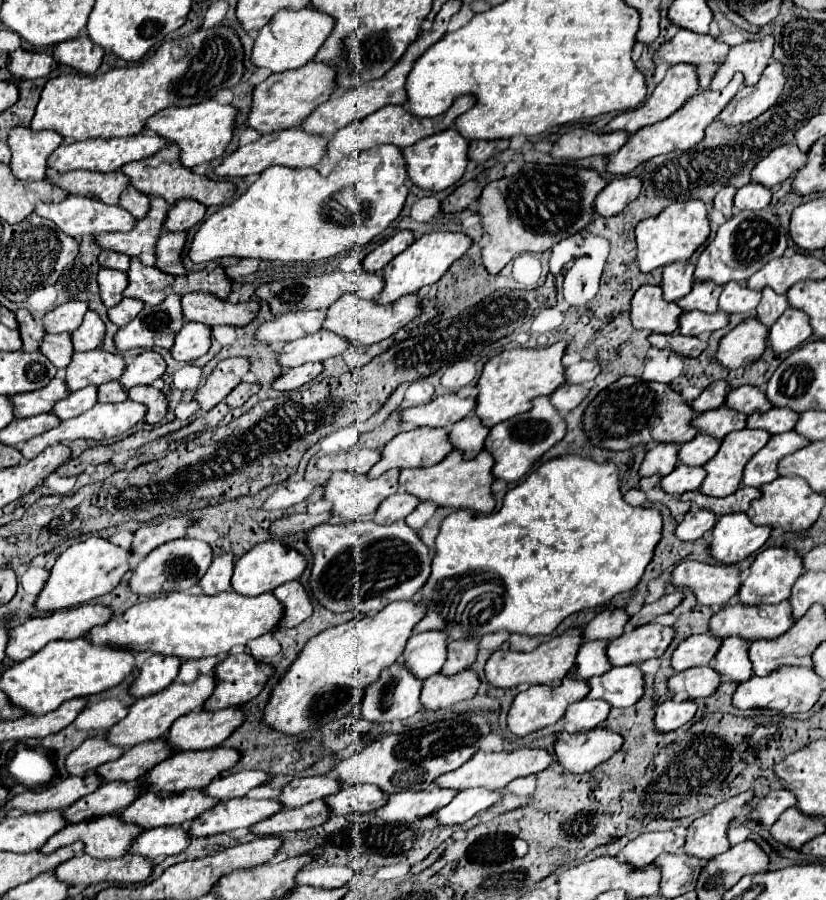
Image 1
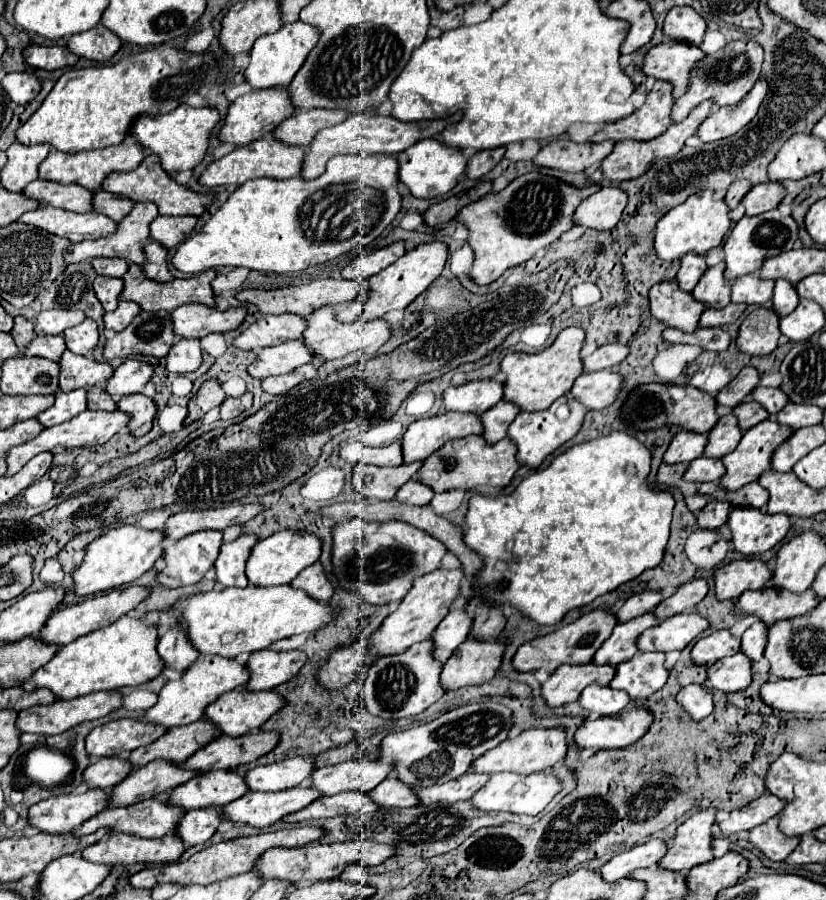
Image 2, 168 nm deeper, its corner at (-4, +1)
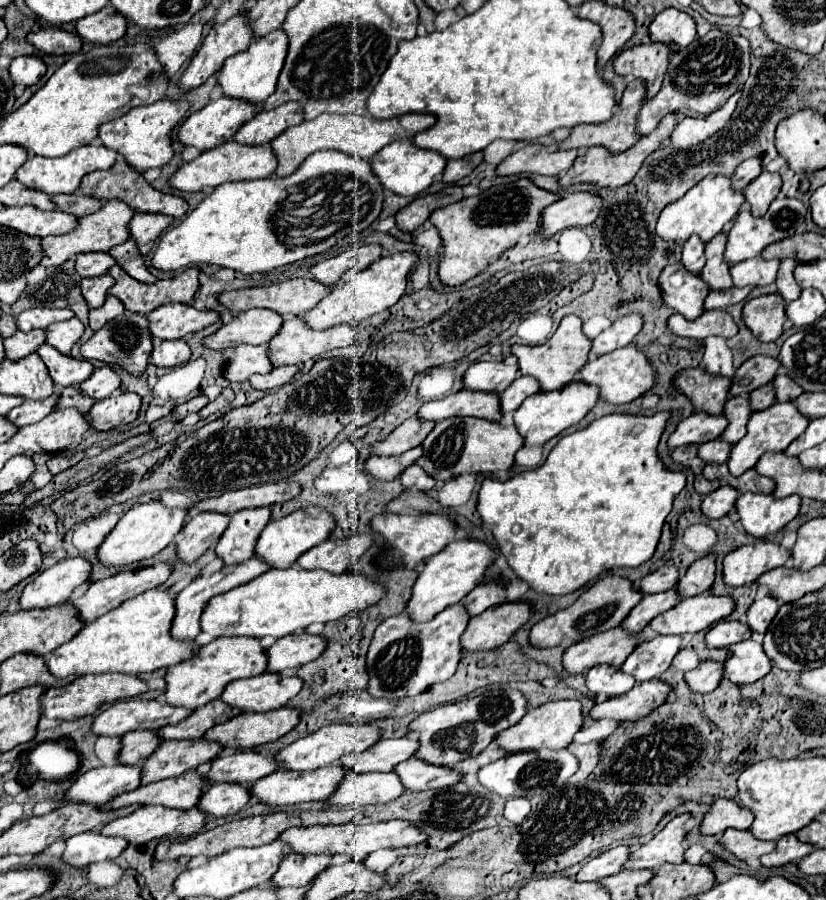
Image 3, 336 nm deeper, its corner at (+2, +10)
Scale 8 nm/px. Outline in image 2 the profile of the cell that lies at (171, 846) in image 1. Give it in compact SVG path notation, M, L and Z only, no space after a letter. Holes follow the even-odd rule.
M221 807L219 809L195 809L195 811L187 811L181 821L175 827L175 835L179 835L179 839L187 845L201 845L207 839L213 837L213 833L217 831L217 825L223 821L221 815Z

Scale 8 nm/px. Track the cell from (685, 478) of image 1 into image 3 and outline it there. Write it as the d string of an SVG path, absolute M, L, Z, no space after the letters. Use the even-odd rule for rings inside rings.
M717 438L717 440L711 440L711 442L701 444L699 456L701 456L701 460L705 460L707 464L723 464L723 462L729 460L731 448L733 448L733 444Z

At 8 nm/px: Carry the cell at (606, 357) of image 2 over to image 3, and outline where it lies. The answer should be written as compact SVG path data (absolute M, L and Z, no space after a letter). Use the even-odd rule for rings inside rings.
M625 314L625 316L617 318L607 330L603 330L593 340L591 356L597 358L601 354L607 354L607 352L613 352L621 346L631 344L635 334L641 330L641 326L643 326L643 316L641 314Z

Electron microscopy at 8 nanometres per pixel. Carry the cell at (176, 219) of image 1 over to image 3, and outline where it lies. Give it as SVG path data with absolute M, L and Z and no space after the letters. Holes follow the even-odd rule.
M139 212L139 214L135 214L135 216L131 218L131 222L129 222L129 234L131 234L131 238L137 242L137 248L139 248L139 252L141 252L143 256L153 248L157 236L159 236L171 222L173 222L173 218L161 216L161 214L141 214L141 212Z

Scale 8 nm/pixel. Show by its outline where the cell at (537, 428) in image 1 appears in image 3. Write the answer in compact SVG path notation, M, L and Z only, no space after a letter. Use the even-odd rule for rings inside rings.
M571 382L563 390L551 390L551 392L539 392L537 396L529 396L521 408L515 412L515 426L519 434L525 438L527 446L545 444L547 440L555 438L569 426L579 424L579 420L595 406L599 398L599 388L595 384L587 382Z

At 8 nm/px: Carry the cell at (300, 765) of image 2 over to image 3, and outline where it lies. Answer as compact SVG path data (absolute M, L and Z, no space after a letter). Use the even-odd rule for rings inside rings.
M333 724L323 726L313 734L307 734L305 738L299 738L297 742L289 744L285 750L277 754L277 760L281 764L281 770L317 770L323 766L331 766L339 758L347 754L359 754L371 748L379 740L379 728L375 724Z

